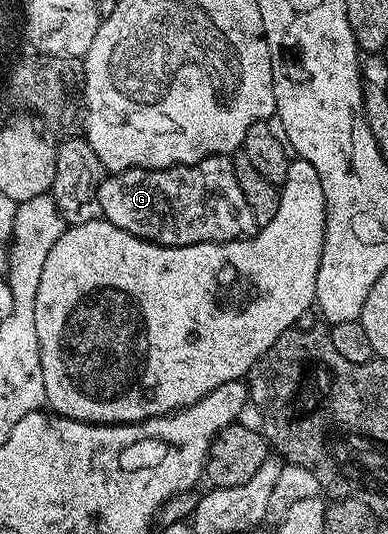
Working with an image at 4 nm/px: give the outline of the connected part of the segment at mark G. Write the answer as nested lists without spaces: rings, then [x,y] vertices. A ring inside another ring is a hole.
[[[227,155],[207,157],[192,165],[174,165],[168,169],[126,169],[123,173],[104,176],[103,182],[99,185],[99,202],[103,212],[102,220],[113,223],[113,227],[121,227],[121,231],[134,237],[140,237],[142,241],[151,241],[155,245],[164,245],[165,247],[185,247],[186,245],[213,243],[214,241],[238,241],[251,237],[257,228],[253,219],[253,211],[249,211],[249,203],[241,191],[241,183],[237,183],[234,160]]]

